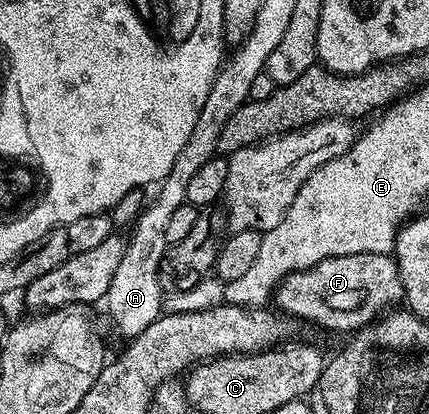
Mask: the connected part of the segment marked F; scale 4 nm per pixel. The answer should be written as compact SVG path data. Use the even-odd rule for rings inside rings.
M349 253L324 259L310 269L288 275L275 293L273 304L281 312L299 322L315 321L345 335L371 325L404 297L398 262L389 253Z

